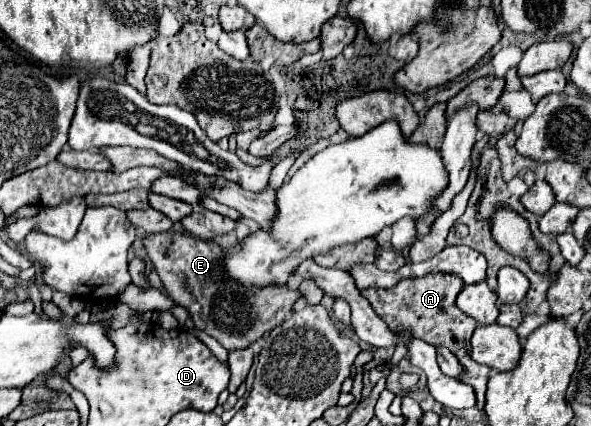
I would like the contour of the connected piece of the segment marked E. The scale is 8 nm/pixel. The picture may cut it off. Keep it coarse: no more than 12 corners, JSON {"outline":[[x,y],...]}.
{"outline":[[182,234],[142,240],[164,290],[226,350],[284,322],[302,296],[244,286],[224,248]]}

